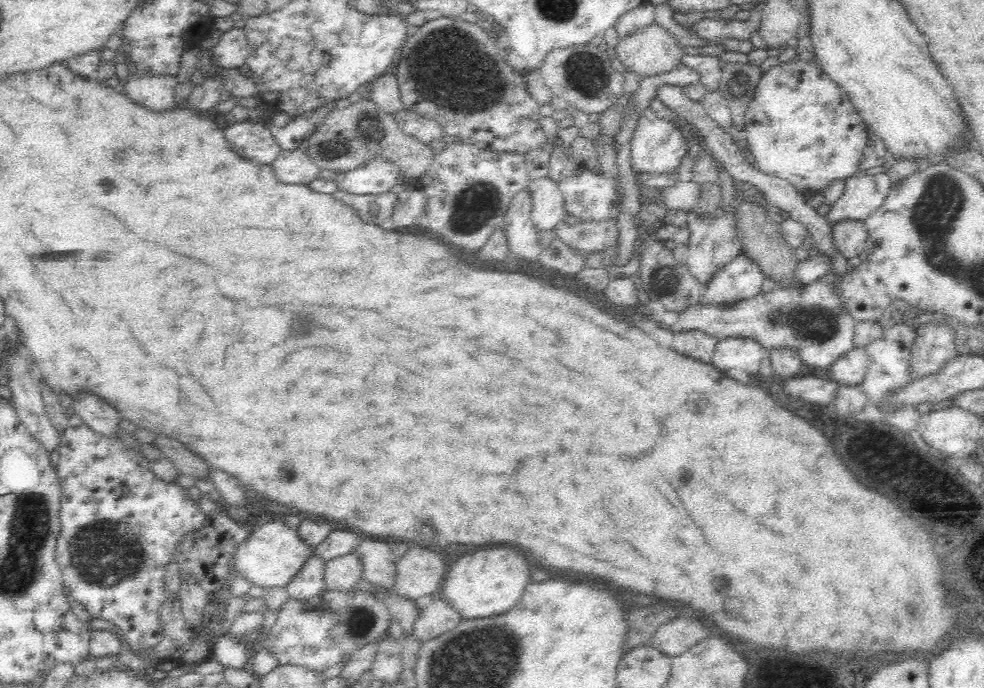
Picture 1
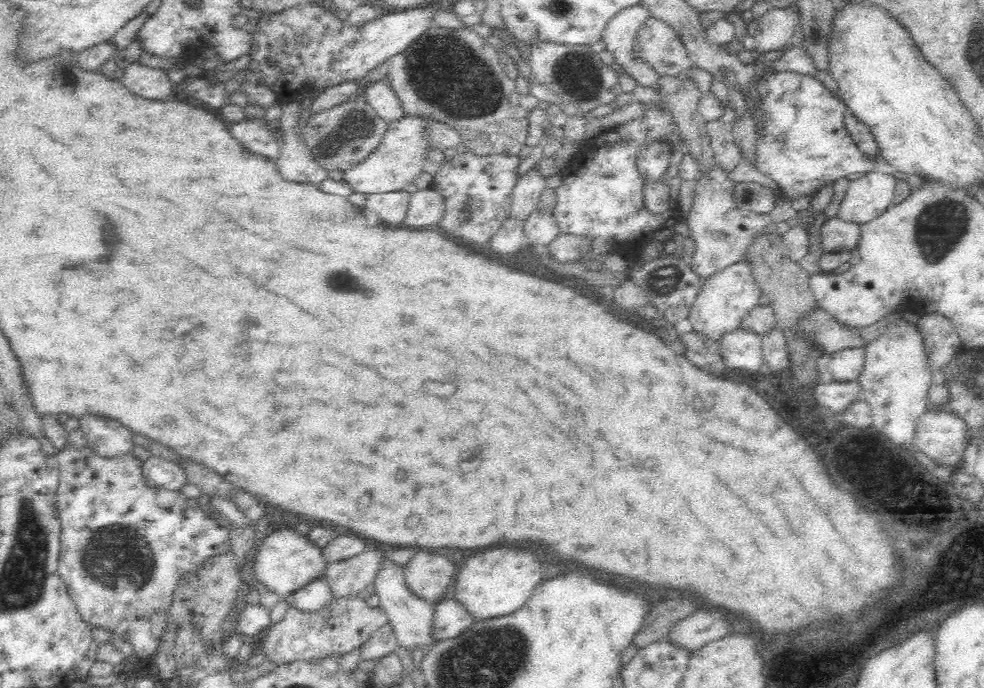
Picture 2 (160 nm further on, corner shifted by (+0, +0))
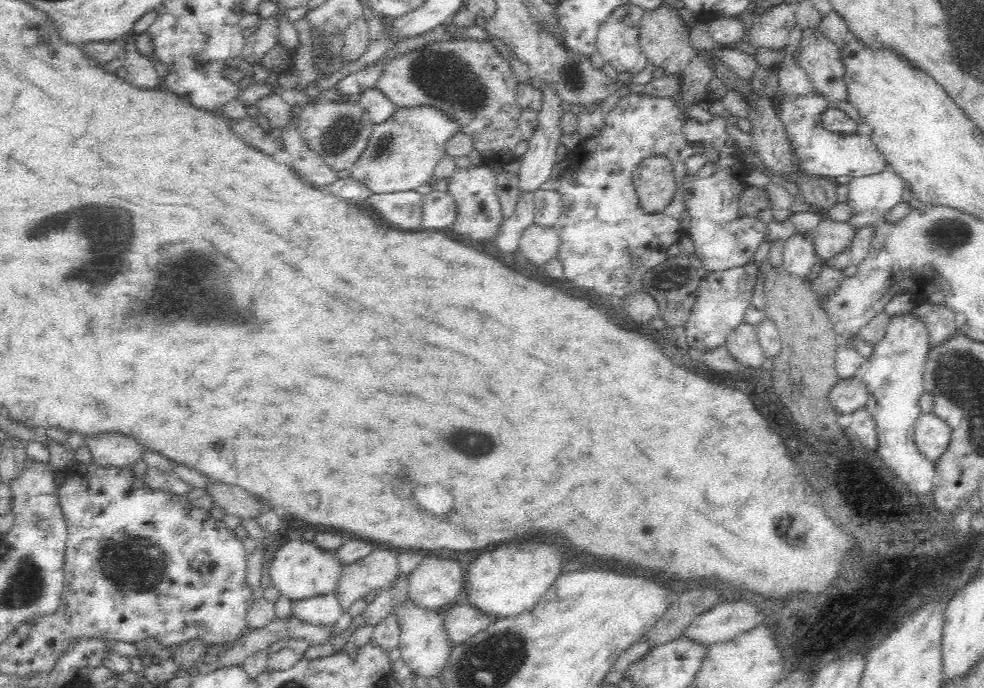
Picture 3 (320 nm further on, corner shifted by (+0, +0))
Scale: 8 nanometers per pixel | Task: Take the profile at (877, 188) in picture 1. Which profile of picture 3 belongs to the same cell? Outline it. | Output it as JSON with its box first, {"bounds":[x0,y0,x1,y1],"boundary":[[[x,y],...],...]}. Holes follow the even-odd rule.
{"bounds":[846,171,906,229],"boundary":[[[893,171],[852,177],[846,203],[852,214],[847,220],[855,229],[872,227],[901,200],[906,182]]]}

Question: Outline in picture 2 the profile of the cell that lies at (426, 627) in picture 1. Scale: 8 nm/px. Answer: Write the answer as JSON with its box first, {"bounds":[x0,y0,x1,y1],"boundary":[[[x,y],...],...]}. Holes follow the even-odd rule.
{"bounds":[430,599,473,641],"boundary":[[[454,599],[437,601],[433,605],[430,635],[433,641],[455,638],[473,622],[460,603]]]}

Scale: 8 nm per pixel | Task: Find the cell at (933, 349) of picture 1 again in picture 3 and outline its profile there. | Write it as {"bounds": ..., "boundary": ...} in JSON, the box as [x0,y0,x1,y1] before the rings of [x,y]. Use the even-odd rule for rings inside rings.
{"bounds":[912,303,958,350],"boundary":[[[922,303],[915,306],[912,313],[928,329],[930,350],[938,348],[958,333],[952,311],[945,309],[944,306]]]}

